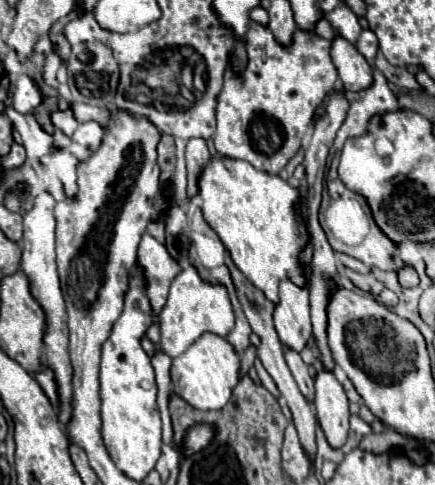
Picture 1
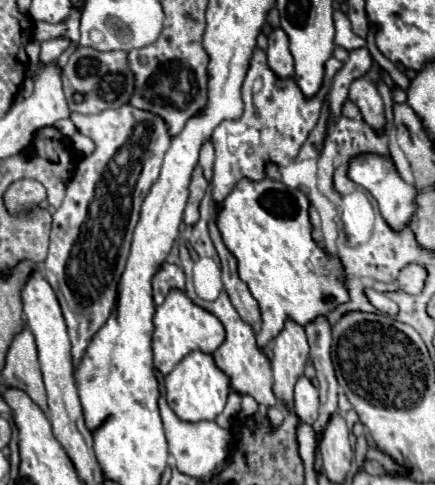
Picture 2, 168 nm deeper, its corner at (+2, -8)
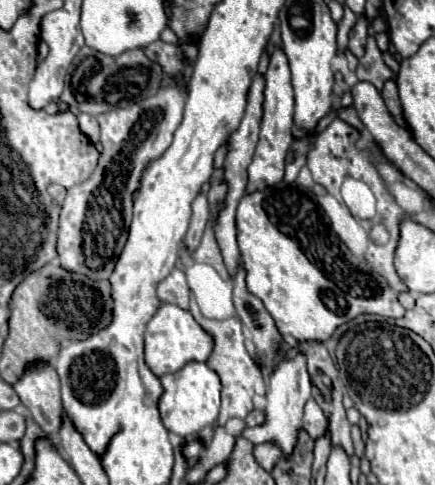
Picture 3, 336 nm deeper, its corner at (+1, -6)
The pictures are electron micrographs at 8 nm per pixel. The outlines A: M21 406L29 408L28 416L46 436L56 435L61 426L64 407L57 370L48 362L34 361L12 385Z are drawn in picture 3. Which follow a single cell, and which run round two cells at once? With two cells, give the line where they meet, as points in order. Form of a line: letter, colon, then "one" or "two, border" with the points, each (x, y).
A: one

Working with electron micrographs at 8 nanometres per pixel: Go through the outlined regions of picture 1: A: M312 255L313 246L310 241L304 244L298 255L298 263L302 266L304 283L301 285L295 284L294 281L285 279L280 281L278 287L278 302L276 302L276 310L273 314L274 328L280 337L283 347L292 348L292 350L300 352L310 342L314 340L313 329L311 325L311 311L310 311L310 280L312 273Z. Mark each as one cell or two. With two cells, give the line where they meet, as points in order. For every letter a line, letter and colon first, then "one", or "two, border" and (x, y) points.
A: one

